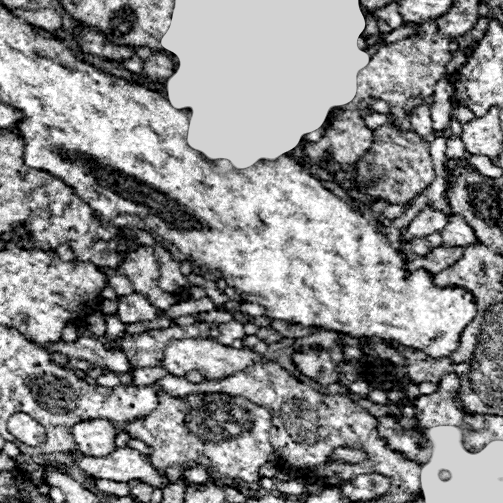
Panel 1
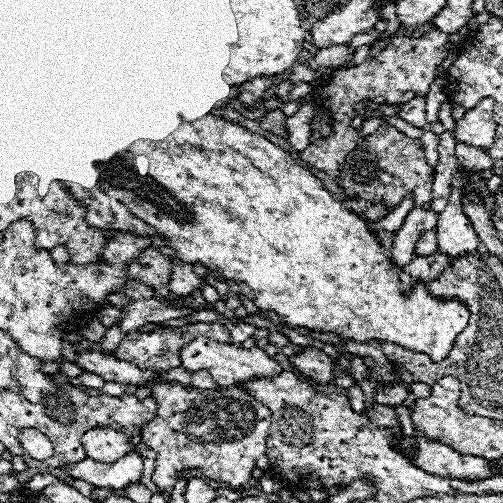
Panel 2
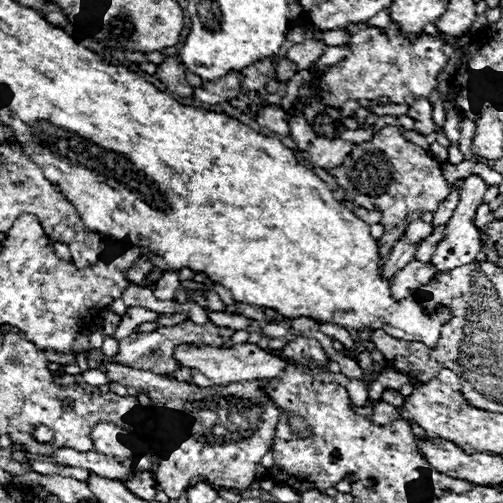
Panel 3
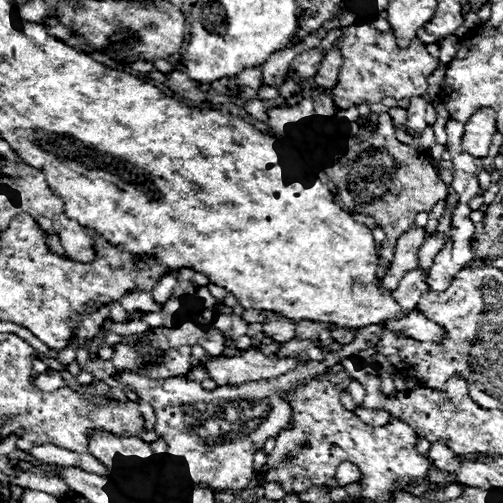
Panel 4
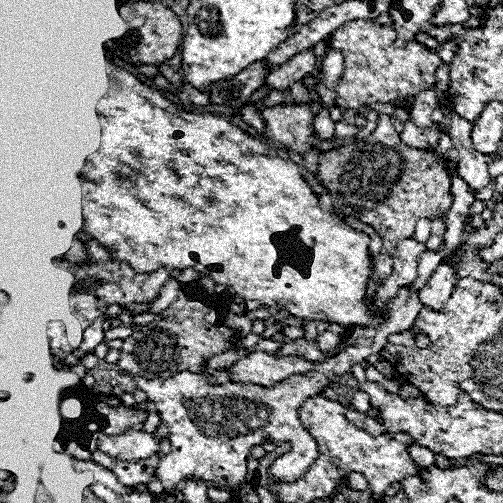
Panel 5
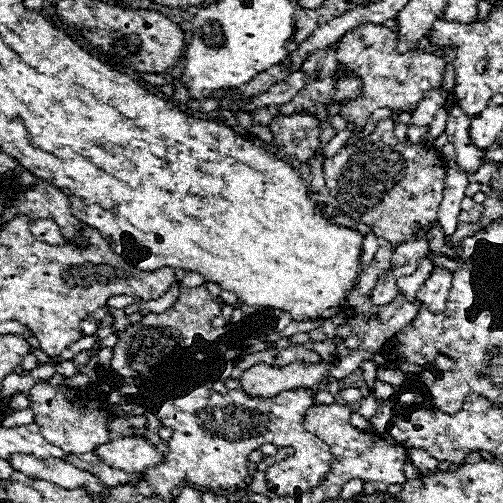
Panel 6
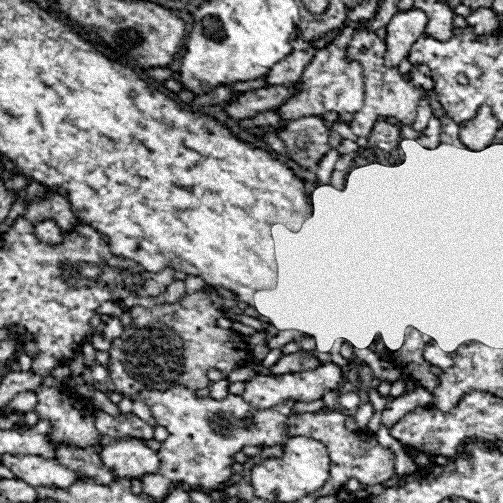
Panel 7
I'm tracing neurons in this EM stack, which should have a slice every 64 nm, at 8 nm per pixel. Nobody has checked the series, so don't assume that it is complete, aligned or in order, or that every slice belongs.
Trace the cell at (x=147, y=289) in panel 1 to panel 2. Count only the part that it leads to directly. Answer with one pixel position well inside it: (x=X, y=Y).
(x=152, y=268)

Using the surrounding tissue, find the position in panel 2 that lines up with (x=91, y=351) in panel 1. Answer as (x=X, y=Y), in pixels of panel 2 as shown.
(x=90, y=357)

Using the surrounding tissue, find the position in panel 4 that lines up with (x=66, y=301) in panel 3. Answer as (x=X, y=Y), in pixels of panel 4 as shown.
(x=62, y=298)

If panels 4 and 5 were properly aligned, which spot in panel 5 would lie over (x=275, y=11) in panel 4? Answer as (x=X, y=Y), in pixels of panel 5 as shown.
(x=273, y=7)

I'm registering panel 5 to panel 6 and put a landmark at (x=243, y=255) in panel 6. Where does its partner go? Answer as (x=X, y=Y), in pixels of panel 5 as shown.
(x=241, y=253)

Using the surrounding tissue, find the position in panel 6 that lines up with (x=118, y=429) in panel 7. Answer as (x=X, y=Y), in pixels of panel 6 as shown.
(x=122, y=429)

